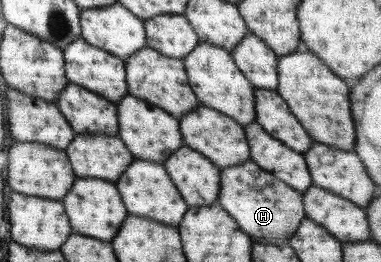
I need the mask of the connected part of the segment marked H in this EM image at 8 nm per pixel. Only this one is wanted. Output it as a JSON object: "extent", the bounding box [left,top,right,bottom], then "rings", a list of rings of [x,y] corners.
{"extent":[216,160,304,245],"rings":[[[251,160],[220,170],[216,203],[235,220],[241,232],[261,244],[288,245],[304,217],[302,193],[264,172]]]}

